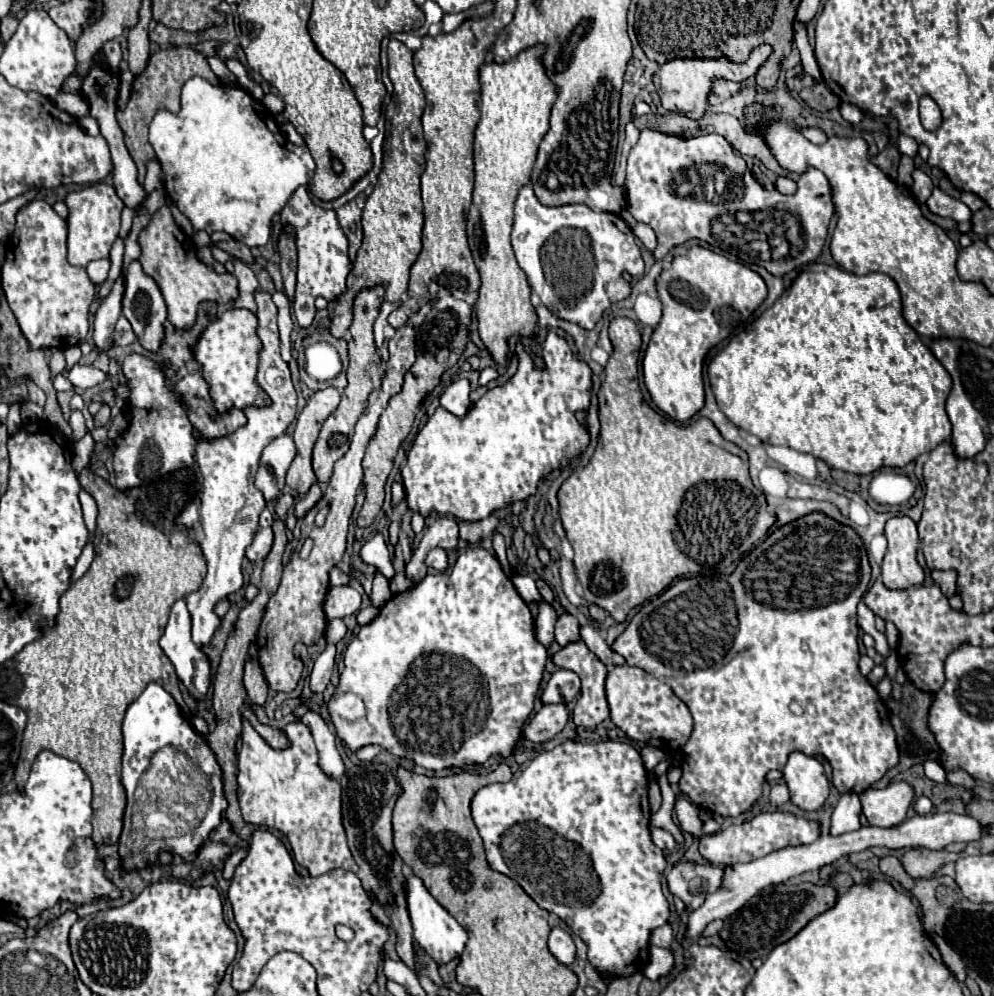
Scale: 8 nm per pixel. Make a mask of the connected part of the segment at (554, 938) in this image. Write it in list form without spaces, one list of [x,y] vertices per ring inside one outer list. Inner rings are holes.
[[[553,927],[549,935],[549,951],[563,963],[571,965],[575,961],[575,943],[567,931],[561,927]]]

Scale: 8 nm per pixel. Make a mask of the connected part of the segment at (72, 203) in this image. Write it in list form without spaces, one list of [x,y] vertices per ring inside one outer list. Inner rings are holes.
[[[95,183],[81,191],[69,193],[65,203],[69,207],[69,217],[67,217],[69,263],[77,265],[77,267],[87,267],[95,259],[109,257],[111,245],[113,245],[115,237],[119,235],[121,209],[123,209],[123,201],[115,195],[115,189],[107,183]]]

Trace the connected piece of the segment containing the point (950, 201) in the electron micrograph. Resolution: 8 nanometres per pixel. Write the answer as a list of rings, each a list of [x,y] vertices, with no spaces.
[[[933,189],[931,197],[927,199],[927,207],[931,209],[931,213],[941,215],[941,217],[953,217],[959,223],[959,229],[963,233],[969,231],[969,219],[971,219],[971,211],[965,203],[961,203],[959,199],[949,197],[947,193],[943,193],[941,189]]]

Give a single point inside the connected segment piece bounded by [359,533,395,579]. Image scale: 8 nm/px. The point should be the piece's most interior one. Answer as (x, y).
(374, 552)

